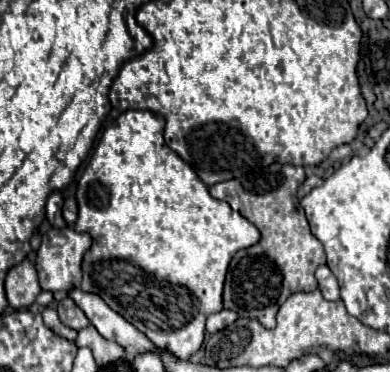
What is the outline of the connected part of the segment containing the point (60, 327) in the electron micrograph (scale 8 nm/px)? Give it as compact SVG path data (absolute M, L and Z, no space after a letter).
M46 307L46 309L42 311L42 317L44 317L44 323L46 323L54 333L58 333L60 337L66 337L66 339L70 339L70 341L76 339L76 331L70 329L70 327L66 327L66 325L58 319L58 313L56 313L52 307Z

